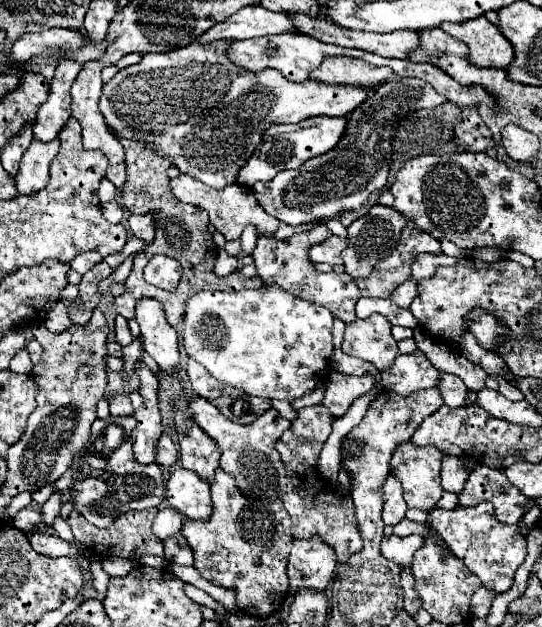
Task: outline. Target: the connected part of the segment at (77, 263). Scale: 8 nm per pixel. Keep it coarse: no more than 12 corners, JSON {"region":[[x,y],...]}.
{"region":[[86,251],[70,263],[74,271],[84,275],[102,257],[94,251]]}

